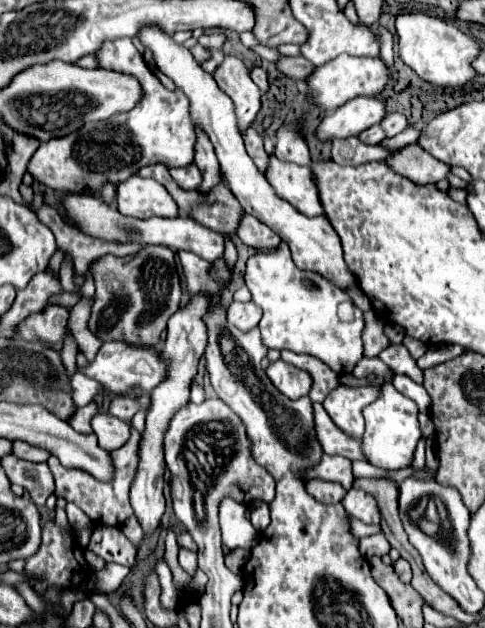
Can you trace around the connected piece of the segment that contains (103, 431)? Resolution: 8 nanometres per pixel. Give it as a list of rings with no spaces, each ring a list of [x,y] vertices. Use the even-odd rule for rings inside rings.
[[[102,411],[92,419],[92,429],[98,435],[98,443],[102,449],[114,451],[122,447],[130,439],[130,423]]]

